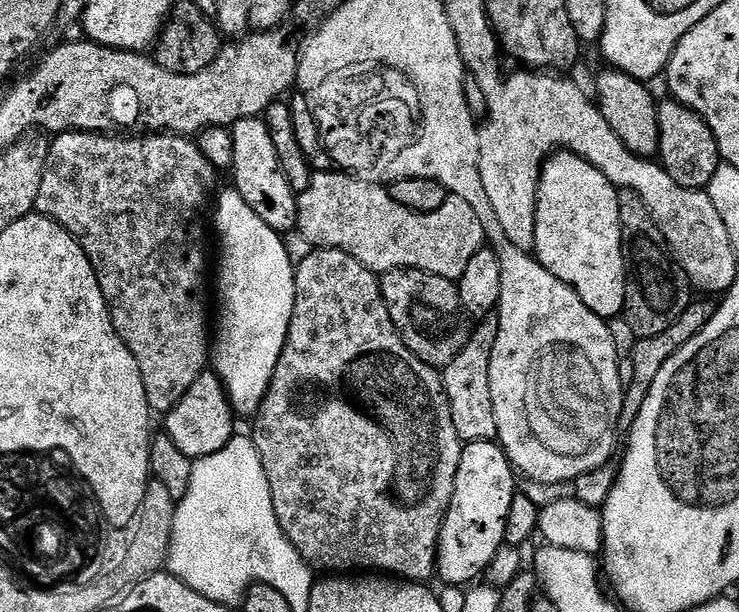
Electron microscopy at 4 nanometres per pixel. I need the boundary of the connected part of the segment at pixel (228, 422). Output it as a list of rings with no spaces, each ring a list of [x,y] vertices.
[[[212,370],[201,374],[198,382],[194,382],[194,386],[186,390],[182,402],[178,402],[174,410],[167,412],[163,420],[163,431],[170,442],[174,442],[174,446],[178,446],[178,450],[182,450],[182,454],[186,454],[193,462],[210,454],[218,454],[218,450],[226,447],[238,432],[238,420],[232,411],[231,402],[228,401],[228,392],[220,377]]]

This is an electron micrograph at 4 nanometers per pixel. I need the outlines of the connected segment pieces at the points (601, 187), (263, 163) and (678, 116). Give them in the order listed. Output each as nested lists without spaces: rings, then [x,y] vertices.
[[[563,150],[549,156],[540,169],[536,195],[534,255],[554,278],[562,278],[598,314],[609,321],[624,311],[626,257],[618,218],[620,192],[590,162]]]
[[[246,118],[232,125],[230,131],[234,138],[234,162],[230,175],[236,179],[235,191],[242,194],[246,206],[250,206],[266,226],[281,234],[293,231],[298,225],[300,201],[278,162],[278,150],[274,150],[266,122],[262,118]]]
[[[671,98],[661,99],[658,104],[658,134],[660,135],[660,150],[658,163],[664,167],[666,174],[678,182],[678,186],[690,190],[707,189],[714,174],[721,166],[718,142],[706,126],[706,122],[694,110],[682,106]]]

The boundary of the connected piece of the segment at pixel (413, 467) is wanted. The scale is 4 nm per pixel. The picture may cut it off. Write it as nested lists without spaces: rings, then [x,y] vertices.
[[[316,248],[306,262],[295,265],[295,270],[296,301],[290,330],[266,398],[254,417],[256,429],[250,432],[251,440],[256,443],[258,458],[262,458],[262,470],[266,470],[266,482],[270,482],[274,514],[294,550],[298,550],[313,570],[321,568],[324,574],[387,574],[409,582],[428,582],[431,576],[437,575],[436,555],[440,549],[440,535],[464,453],[458,430],[454,430],[454,418],[441,373],[419,360],[405,346],[400,331],[390,318],[390,310],[386,310],[377,273],[362,266],[358,258],[337,248]]]

